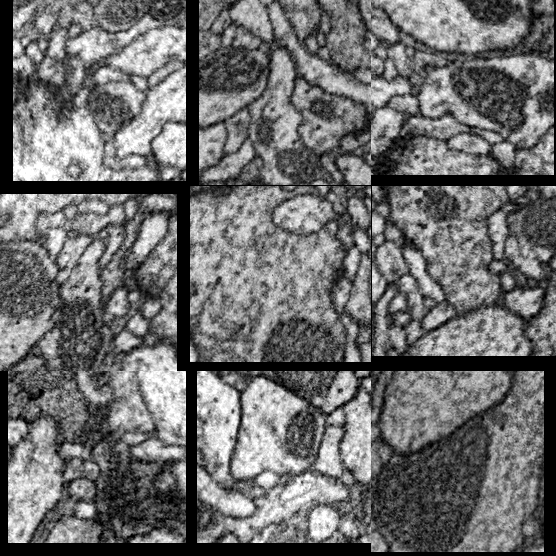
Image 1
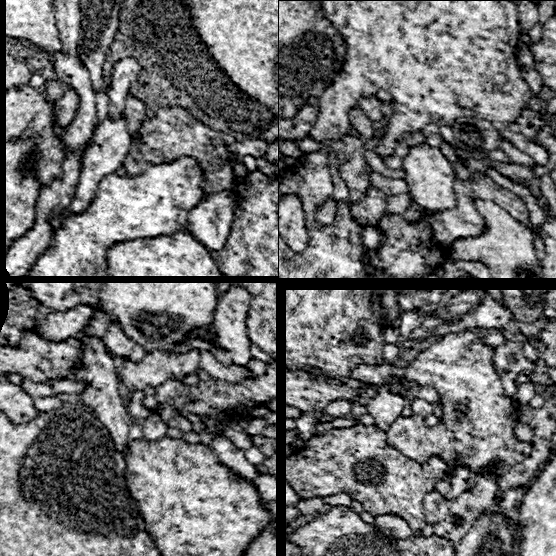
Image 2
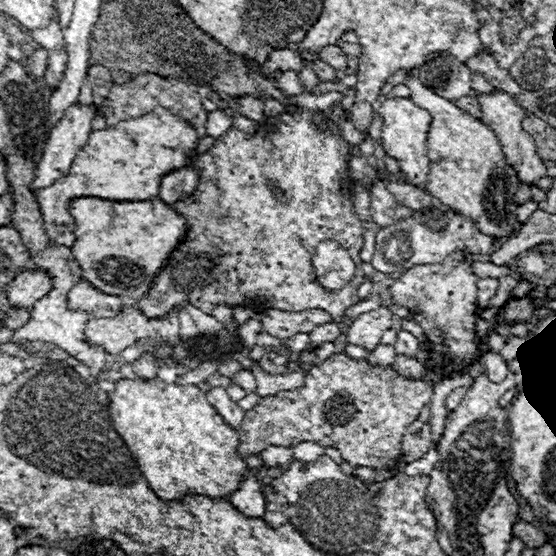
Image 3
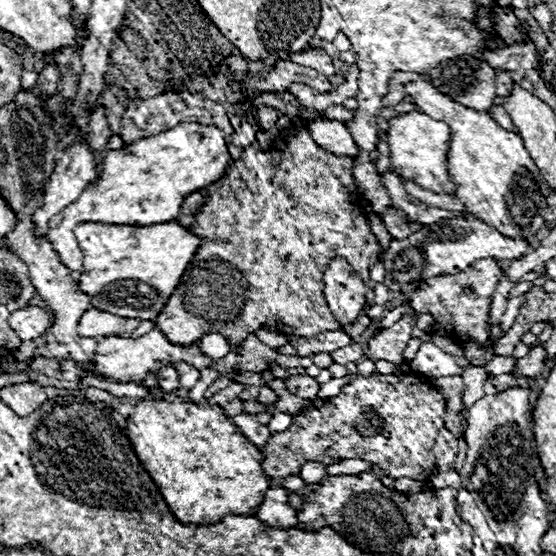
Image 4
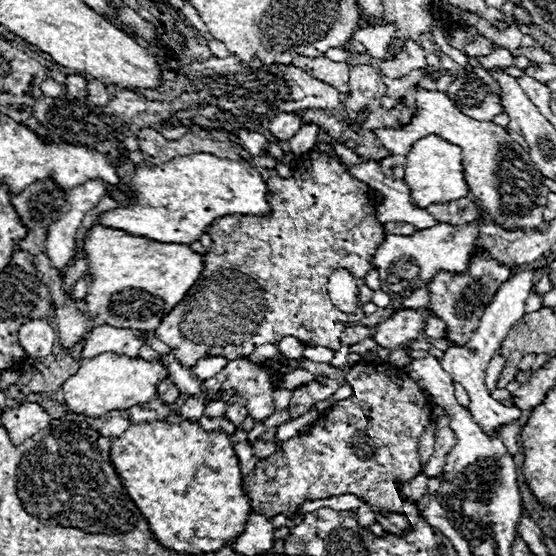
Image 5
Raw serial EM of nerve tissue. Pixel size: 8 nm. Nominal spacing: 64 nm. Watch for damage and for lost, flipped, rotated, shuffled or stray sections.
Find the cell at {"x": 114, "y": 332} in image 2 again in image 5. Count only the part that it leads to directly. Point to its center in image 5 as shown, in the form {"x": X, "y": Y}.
{"x": 101, "y": 340}

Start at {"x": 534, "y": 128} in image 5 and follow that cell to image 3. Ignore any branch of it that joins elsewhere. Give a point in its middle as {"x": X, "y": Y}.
{"x": 505, "y": 117}

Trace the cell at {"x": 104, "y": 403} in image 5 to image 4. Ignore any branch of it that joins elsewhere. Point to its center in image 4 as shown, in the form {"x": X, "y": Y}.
{"x": 128, "y": 360}

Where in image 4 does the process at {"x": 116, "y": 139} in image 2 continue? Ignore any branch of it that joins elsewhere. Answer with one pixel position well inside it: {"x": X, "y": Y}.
{"x": 74, "y": 170}

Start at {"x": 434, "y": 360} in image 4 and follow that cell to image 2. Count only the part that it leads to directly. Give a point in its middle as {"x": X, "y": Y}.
{"x": 421, "y": 407}

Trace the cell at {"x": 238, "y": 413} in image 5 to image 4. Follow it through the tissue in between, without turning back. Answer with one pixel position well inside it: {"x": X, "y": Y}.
{"x": 232, "y": 393}

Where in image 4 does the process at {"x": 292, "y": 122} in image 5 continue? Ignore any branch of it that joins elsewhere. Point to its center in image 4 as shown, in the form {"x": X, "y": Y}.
{"x": 267, "y": 117}

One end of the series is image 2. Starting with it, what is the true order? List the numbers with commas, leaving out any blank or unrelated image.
2, 3, 4, 1, 5

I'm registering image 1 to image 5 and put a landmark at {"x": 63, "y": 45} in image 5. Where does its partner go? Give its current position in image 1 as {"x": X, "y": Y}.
{"x": 39, "y": 498}

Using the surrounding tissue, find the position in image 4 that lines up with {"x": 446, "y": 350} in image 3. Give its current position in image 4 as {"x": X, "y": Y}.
{"x": 466, "y": 353}

